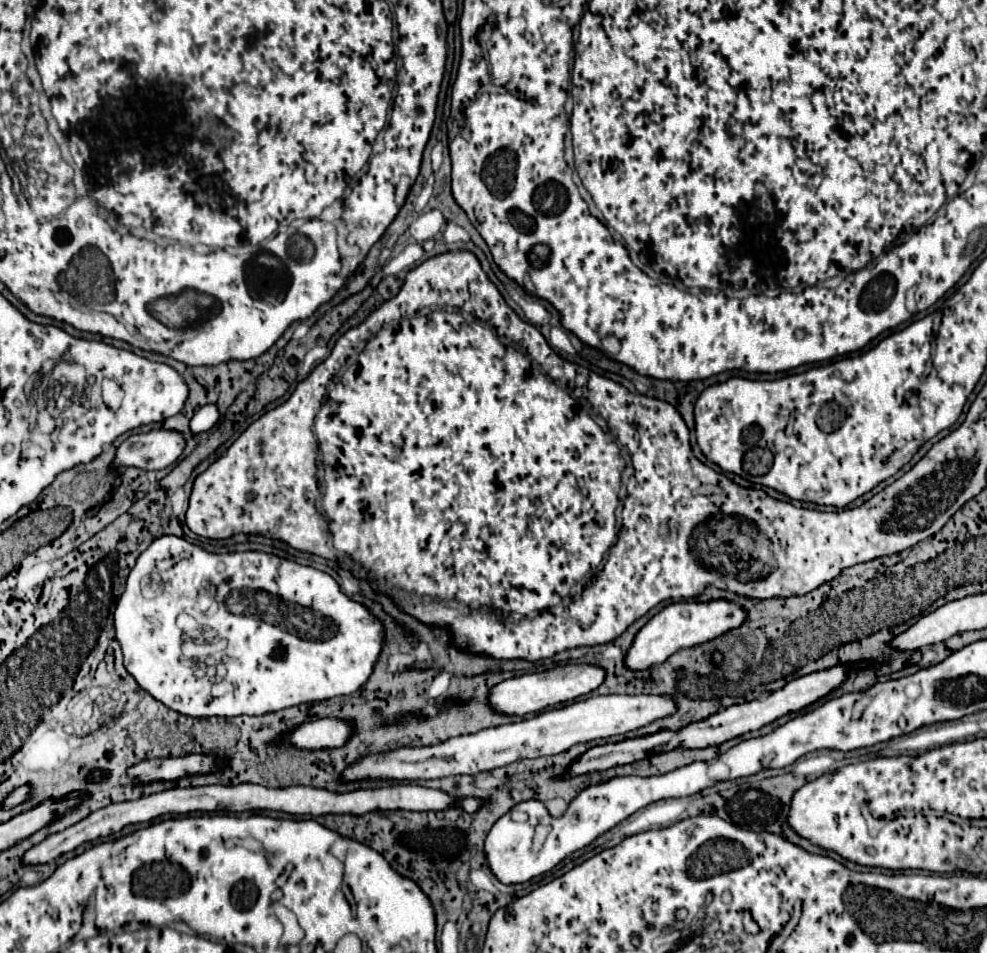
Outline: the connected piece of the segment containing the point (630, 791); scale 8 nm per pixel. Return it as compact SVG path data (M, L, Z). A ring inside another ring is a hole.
M693 762L689 766L677 768L669 774L661 774L661 776L611 778L607 782L587 786L585 790L581 790L569 802L569 808L561 818L553 818L547 812L545 804L539 802L539 800L521 802L513 810L527 812L529 820L527 822L517 822L517 820L511 818L511 812L503 814L493 824L493 828L489 830L489 834L485 838L485 856L487 856L487 862L491 866L491 872L503 884L527 882L533 876L539 876L539 874L555 868L565 856L569 856L571 852L575 852L579 848L585 848L597 836L601 836L609 828L617 826L621 820L625 820L627 816L645 808L647 804L657 802L657 800L665 800L665 798L673 798L673 796L691 796L691 794L697 794L699 790L705 790L705 788L713 786L715 780L705 772L707 772L707 768L703 766L703 762ZM537 824L549 824L551 832L547 834L543 846L539 850L533 850L533 834L535 834Z

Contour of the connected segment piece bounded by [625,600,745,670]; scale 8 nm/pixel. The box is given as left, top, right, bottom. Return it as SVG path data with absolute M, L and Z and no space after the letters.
M713 600L713 602L677 602L669 604L663 610L659 610L633 638L631 648L625 656L625 666L629 670L647 670L655 664L663 664L669 656L673 656L677 650L691 648L697 644L703 644L707 640L713 640L721 636L723 632L741 626L745 620L745 610L741 610L737 604L727 600Z

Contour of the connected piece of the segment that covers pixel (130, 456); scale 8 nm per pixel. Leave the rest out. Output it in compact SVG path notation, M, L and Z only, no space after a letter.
M153 428L129 436L117 450L113 466L135 466L143 470L163 470L183 452L185 438L177 430Z

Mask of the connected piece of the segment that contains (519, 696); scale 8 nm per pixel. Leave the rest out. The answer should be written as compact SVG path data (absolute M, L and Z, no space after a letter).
M565 664L565 666L555 666L545 672L535 672L535 674L523 674L515 676L509 680L499 682L489 690L489 706L493 706L493 712L505 714L505 716L525 716L533 712L541 712L545 708L551 708L555 704L571 702L583 694L589 694L595 690L605 678L605 672L597 666L589 664Z

